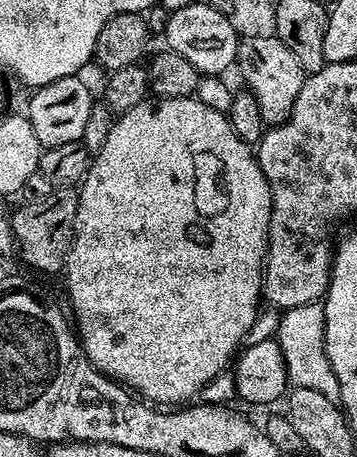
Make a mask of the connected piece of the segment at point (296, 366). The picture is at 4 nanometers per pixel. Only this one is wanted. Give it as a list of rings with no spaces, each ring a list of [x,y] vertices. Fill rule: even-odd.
[[[322,301],[304,303],[304,307],[285,310],[279,319],[276,340],[280,351],[284,351],[284,363],[288,367],[293,388],[312,387],[318,389],[320,395],[328,395],[328,399],[341,402],[340,383],[336,379],[336,371],[332,371],[326,350],[326,307]]]

